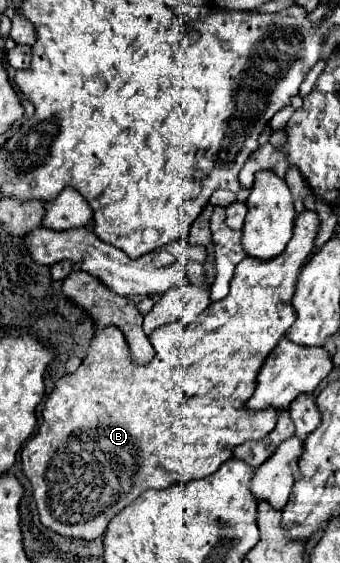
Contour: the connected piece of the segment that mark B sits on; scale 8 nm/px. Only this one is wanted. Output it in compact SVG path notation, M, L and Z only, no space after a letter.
M305 210L297 216L293 238L277 258L267 262L251 256L243 258L235 268L229 294L223 300L211 304L185 328L177 328L177 322L173 322L151 334L155 358L145 366L131 362L127 342L117 328L109 326L93 336L77 372L59 378L47 396L43 424L21 452L23 472L33 486L39 520L45 528L69 538L95 540L103 536L109 520L145 490L161 490L179 482L205 478L231 458L235 446L267 438L275 428L277 412L271 408L249 412L245 402L255 390L255 378L263 360L295 322L291 298L305 258L313 250L317 230L317 214Z

